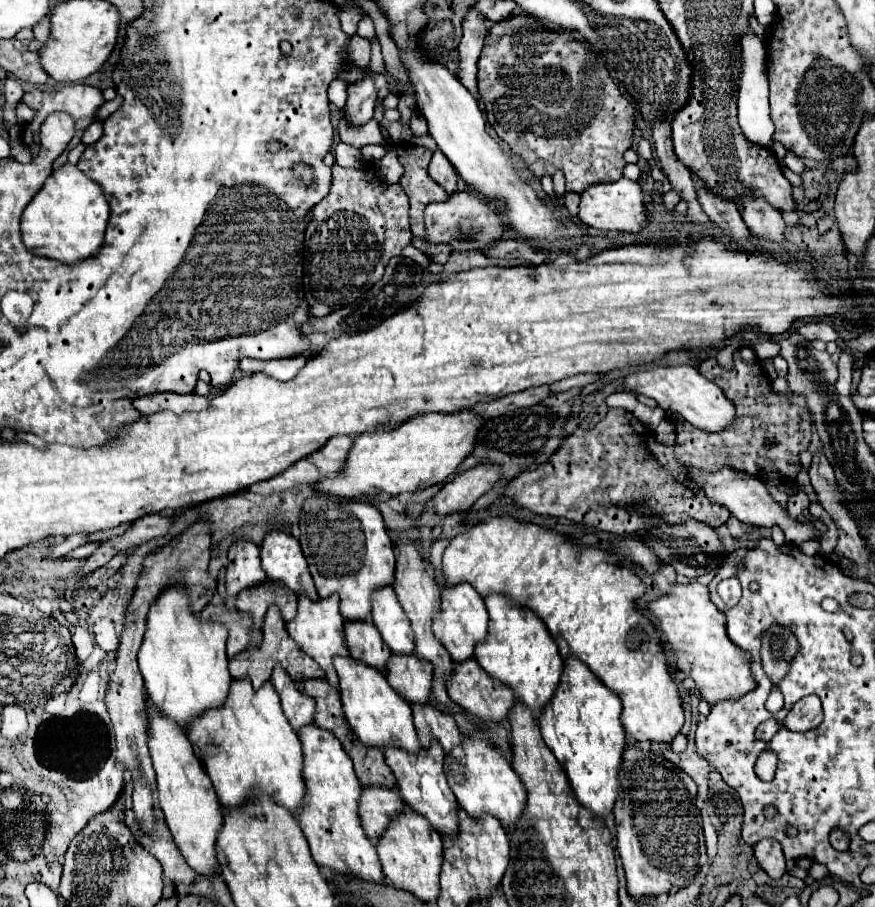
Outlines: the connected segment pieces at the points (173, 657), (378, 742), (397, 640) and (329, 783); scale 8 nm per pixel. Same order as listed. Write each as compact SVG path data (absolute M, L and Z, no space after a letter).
M169 586L153 602L147 616L147 632L139 650L139 670L145 680L147 698L159 710L163 718L173 720L183 732L189 722L205 714L207 710L219 708L231 686L225 656L227 630L223 624L201 622L189 610L189 600L179 586Z
M335 658L335 670L339 676L339 694L343 702L343 712L347 716L347 722L353 730L353 734L359 738L361 744L373 746L373 748L387 748L395 746L407 752L419 752L419 738L413 726L411 706L393 692L385 676L367 664L357 664L357 660L351 658Z
M391 586L373 594L373 624L393 654L413 654L415 636Z
M315 724L301 728L299 740L303 744L303 756L305 756L305 806L299 810L299 826L309 842L311 856L319 866L331 868L341 874L351 874L361 880L373 880L379 882L385 880L381 862L377 856L377 850L373 842L367 838L361 816L359 816L359 796L363 792L349 756L341 748L339 740L327 732L317 728Z

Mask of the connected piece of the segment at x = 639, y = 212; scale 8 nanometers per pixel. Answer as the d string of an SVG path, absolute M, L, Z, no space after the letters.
M619 178L615 182L597 182L587 186L585 192L581 192L579 220L597 230L627 230L627 232L641 230L647 222L643 214L641 186L627 178Z

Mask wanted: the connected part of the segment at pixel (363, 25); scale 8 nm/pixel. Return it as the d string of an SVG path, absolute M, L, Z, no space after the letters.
M361 10L361 20L359 20L359 26L357 26L357 34L361 38L367 38L367 40L373 40L375 36L375 28L373 28L373 20Z

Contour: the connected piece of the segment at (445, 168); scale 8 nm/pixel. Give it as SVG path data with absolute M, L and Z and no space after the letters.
M439 150L433 152L433 160L429 164L429 176L437 184L441 184L441 188L445 188L447 194L453 194L457 190L457 172Z

